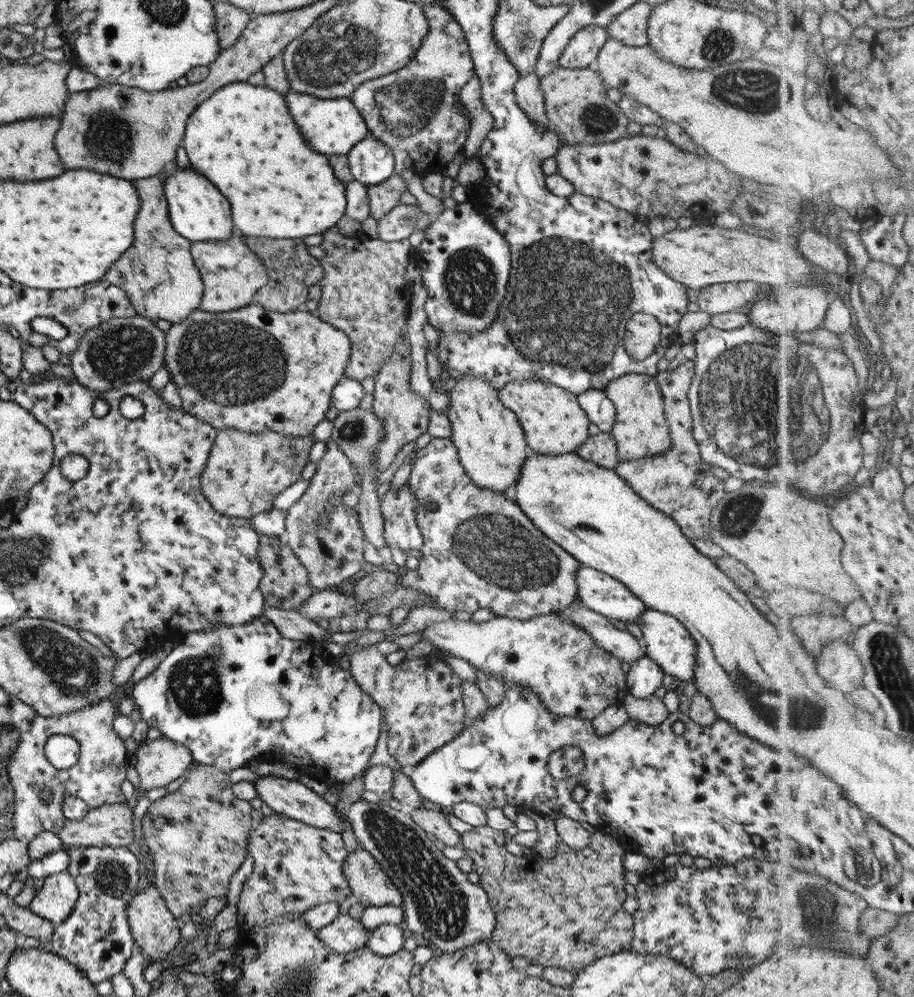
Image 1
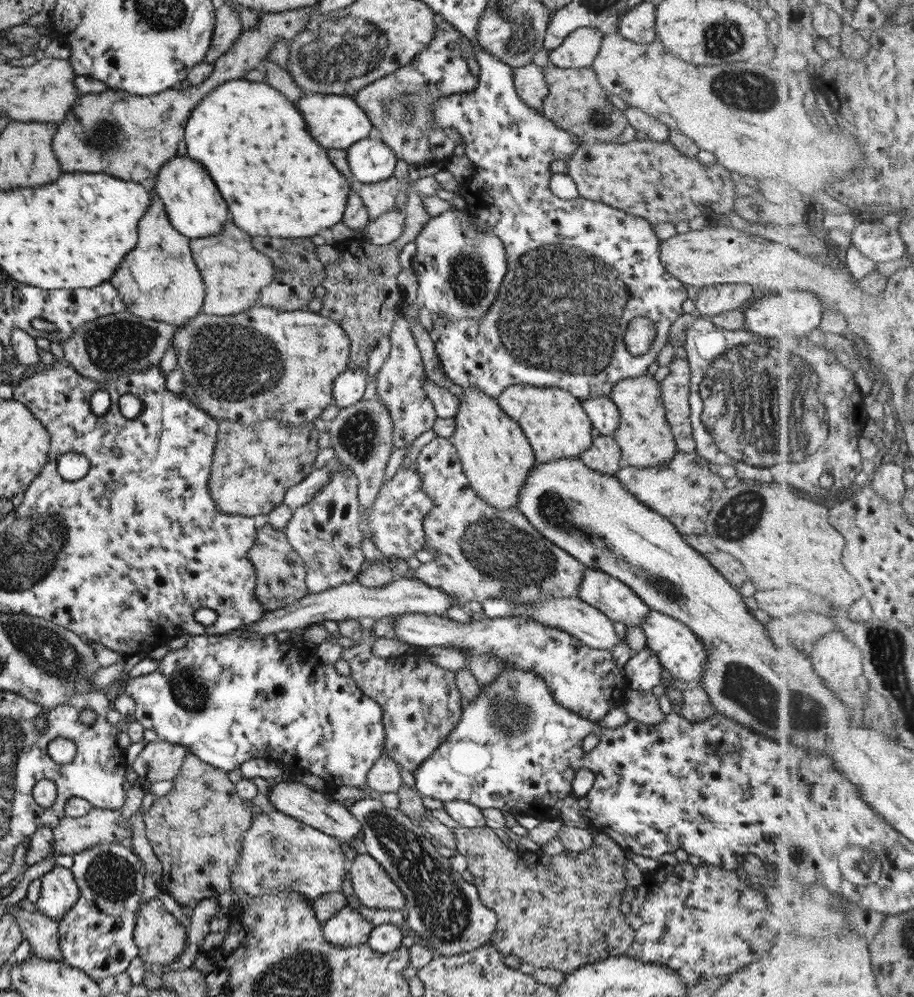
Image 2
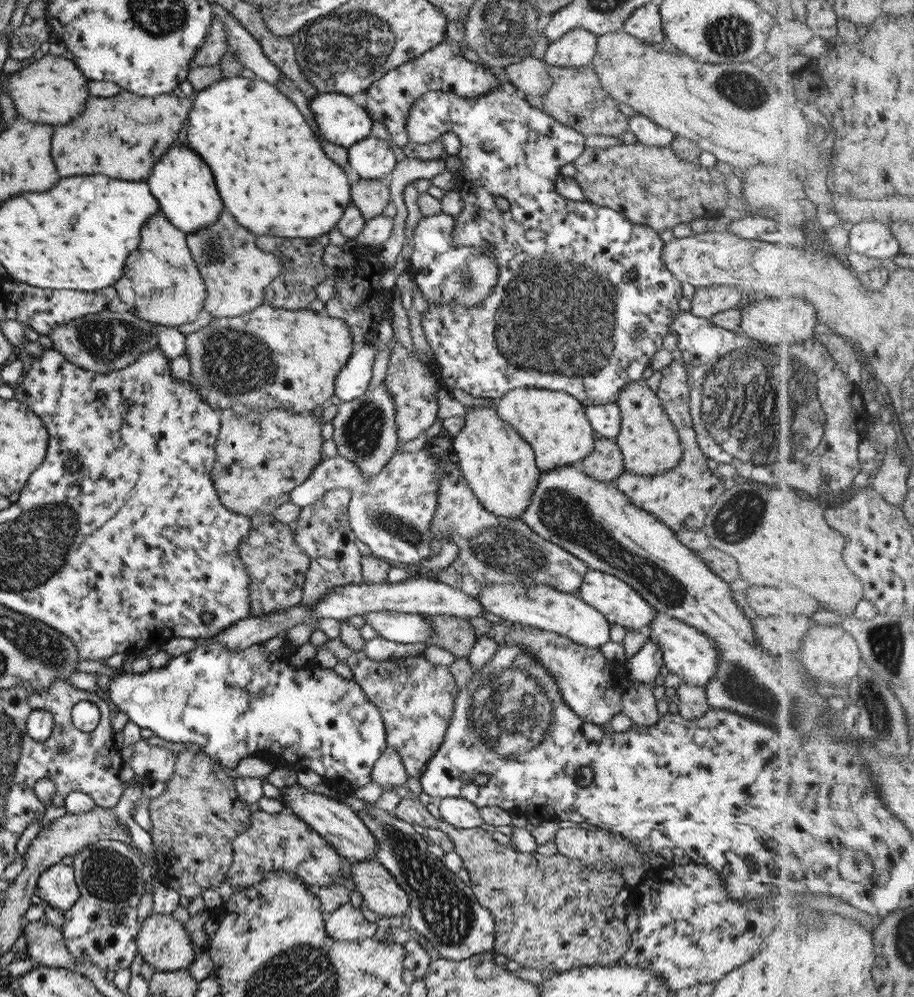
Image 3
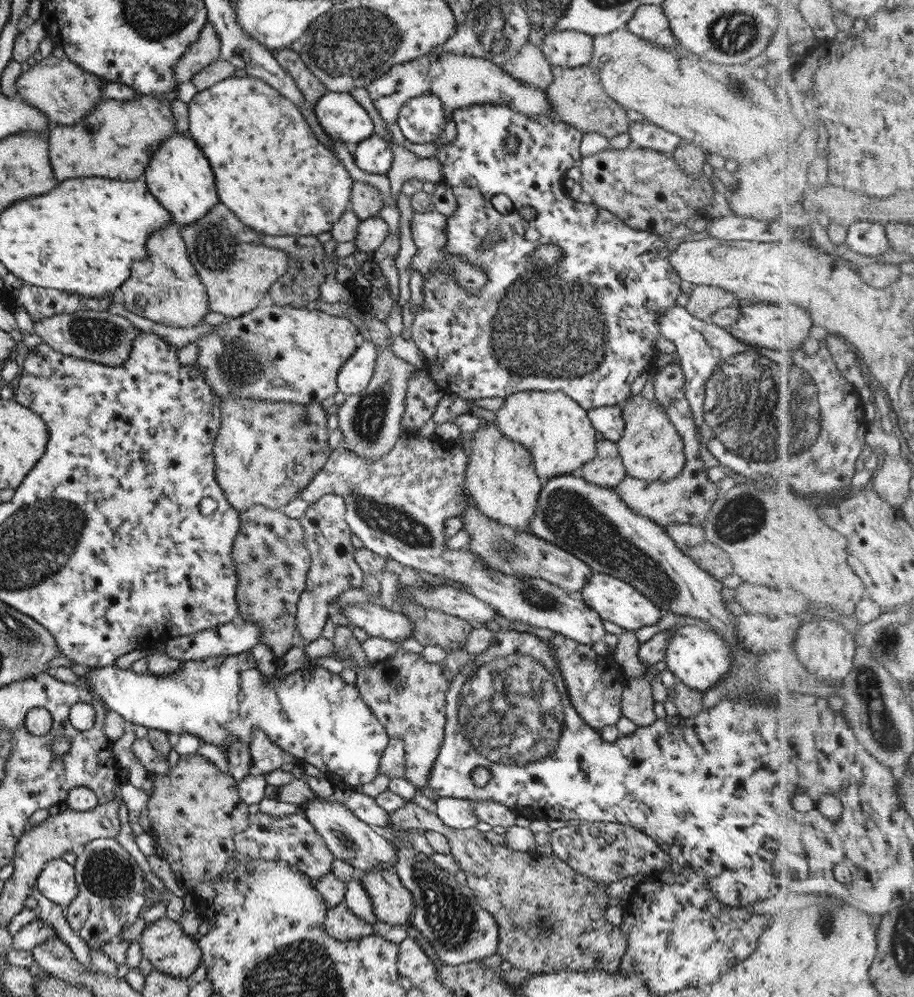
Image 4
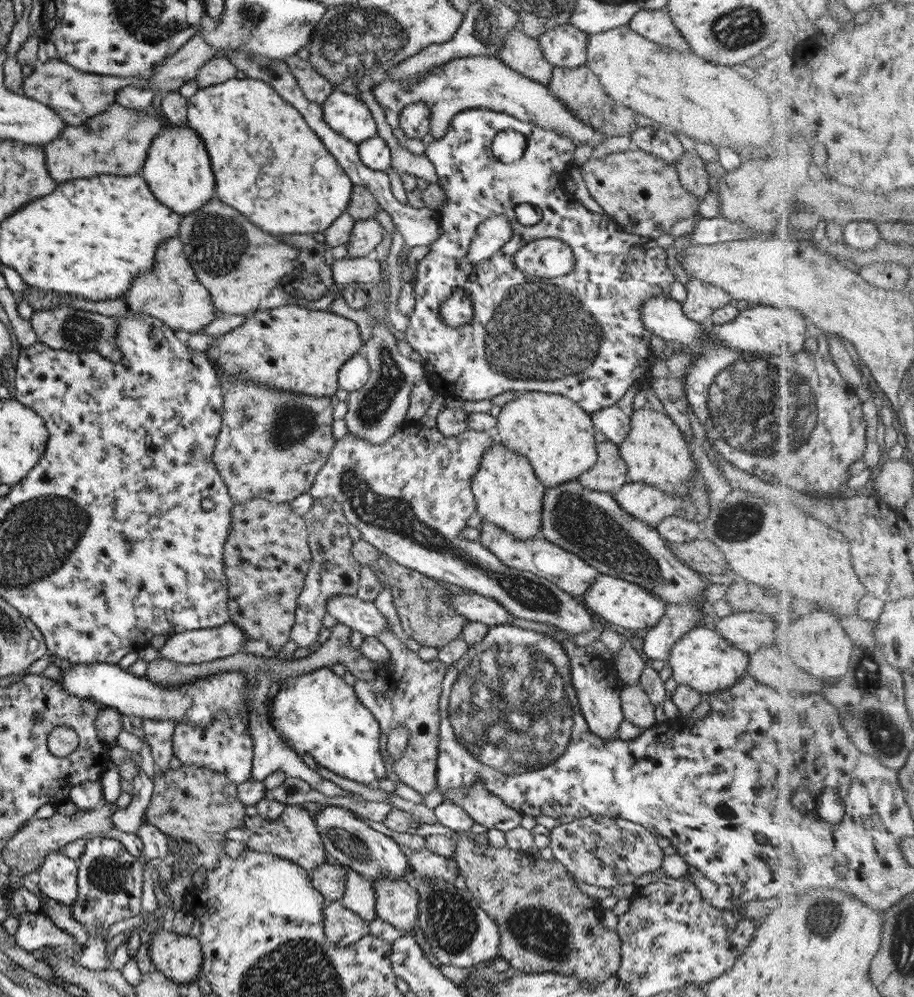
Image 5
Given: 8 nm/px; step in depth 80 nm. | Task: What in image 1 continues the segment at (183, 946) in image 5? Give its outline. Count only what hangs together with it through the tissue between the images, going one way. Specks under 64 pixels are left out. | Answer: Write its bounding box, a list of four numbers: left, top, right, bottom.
[126,883,181,963]

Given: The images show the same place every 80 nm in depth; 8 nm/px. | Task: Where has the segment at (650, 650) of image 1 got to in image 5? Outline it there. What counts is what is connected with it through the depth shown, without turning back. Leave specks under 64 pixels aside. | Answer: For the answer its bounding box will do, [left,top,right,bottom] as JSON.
[666,626,748,692]

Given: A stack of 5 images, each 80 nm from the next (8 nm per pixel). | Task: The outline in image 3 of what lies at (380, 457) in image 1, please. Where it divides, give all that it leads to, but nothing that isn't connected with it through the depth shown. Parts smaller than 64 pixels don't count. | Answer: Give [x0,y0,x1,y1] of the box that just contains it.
[384,284,439,445]

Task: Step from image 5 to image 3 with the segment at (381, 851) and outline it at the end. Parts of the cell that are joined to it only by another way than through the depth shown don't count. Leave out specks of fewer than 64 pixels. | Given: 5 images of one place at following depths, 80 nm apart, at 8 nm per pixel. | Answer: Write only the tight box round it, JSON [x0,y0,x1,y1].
[282,783,377,864]

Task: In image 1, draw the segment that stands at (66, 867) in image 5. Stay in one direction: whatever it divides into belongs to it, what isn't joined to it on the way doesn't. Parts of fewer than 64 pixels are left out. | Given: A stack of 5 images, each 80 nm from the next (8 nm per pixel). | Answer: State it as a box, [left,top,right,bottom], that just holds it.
[28,871,78,927]

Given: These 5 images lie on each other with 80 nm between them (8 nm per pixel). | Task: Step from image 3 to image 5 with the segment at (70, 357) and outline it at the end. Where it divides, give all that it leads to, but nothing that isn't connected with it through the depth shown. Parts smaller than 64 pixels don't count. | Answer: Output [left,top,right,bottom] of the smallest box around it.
[30,306,121,363]

